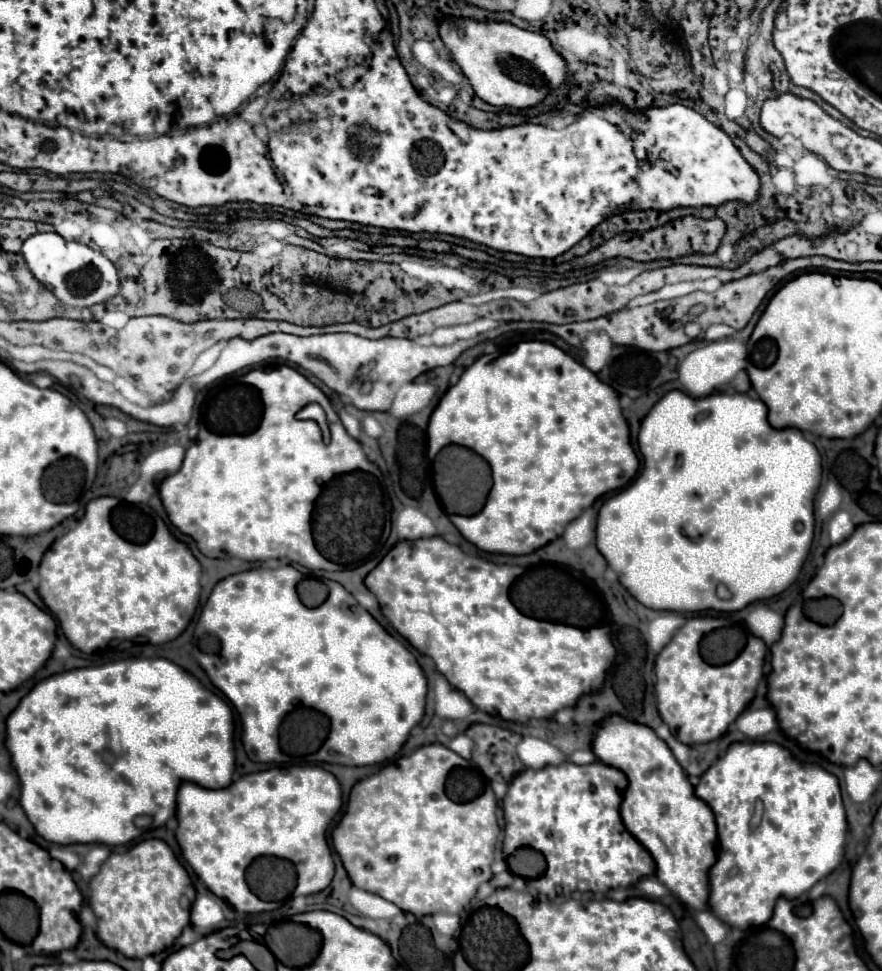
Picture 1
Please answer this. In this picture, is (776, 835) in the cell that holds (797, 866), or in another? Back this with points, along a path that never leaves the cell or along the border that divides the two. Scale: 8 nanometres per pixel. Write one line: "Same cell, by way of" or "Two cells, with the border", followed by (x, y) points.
Same cell, by way of (787, 853)

